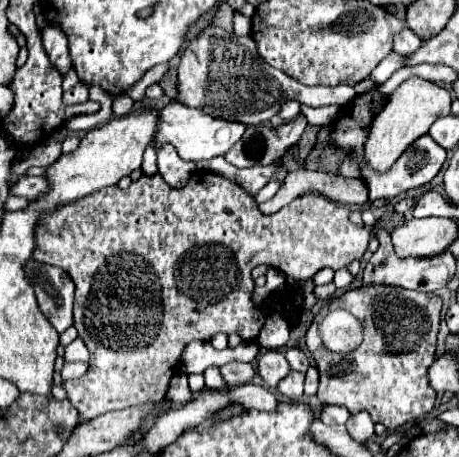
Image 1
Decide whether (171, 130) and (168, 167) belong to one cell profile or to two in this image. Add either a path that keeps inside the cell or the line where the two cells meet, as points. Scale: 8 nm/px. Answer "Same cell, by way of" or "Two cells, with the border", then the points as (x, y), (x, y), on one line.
Two cells, with the border (157, 148), (163, 148), (165, 145), (171, 144), (172, 148), (176, 149), (176, 152), (179, 154), (179, 157), (183, 159), (183, 161), (196, 162)

